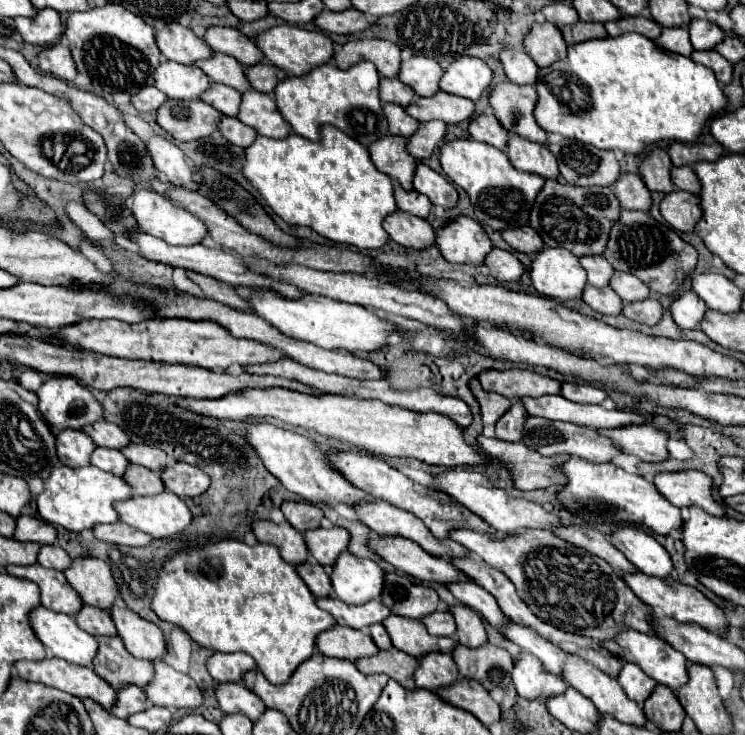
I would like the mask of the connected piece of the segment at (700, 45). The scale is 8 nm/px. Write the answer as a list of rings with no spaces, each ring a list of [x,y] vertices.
[[[692,18],[690,42],[694,50],[712,50],[722,38],[724,38],[724,32],[716,24],[702,18]]]

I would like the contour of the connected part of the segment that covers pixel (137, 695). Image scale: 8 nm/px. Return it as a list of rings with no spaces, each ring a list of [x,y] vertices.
[[[128,684],[128,688],[120,688],[118,696],[116,696],[116,704],[110,708],[110,714],[114,714],[116,718],[128,718],[130,714],[136,714],[136,712],[142,712],[146,710],[150,704],[144,696],[144,690],[134,686],[134,684]]]

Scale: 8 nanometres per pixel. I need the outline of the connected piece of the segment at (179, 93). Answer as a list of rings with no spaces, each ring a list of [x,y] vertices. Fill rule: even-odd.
[[[162,60],[156,68],[154,86],[174,100],[198,100],[210,86],[210,78],[200,68]]]

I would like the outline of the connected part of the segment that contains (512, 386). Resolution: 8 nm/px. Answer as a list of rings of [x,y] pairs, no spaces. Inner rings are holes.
[[[484,370],[480,376],[482,388],[486,392],[496,392],[502,394],[510,400],[520,400],[520,398],[540,398],[546,394],[560,394],[560,382],[552,380],[548,376],[530,372],[530,370]]]

